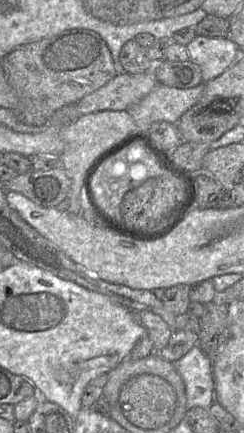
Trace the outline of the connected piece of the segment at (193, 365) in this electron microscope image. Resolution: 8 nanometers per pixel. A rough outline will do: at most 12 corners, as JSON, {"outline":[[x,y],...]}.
{"outline":[[197,344],[175,361],[187,410],[215,402],[211,357]]}

